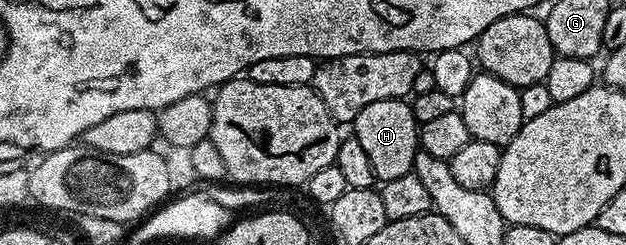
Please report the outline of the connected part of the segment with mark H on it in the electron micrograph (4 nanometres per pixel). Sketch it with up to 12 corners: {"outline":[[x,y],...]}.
{"outline":[[408,100],[363,107],[351,133],[378,182],[412,173],[419,126]]}

